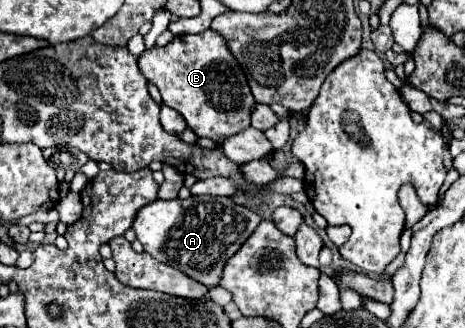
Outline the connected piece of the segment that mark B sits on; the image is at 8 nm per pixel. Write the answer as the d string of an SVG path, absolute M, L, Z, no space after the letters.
M215 29L197 35L179 35L165 47L155 45L143 51L139 69L147 81L157 85L163 103L179 111L199 137L223 143L227 137L233 137L251 125L255 107L253 93L245 73L229 51L227 39L221 33L215 33Z

